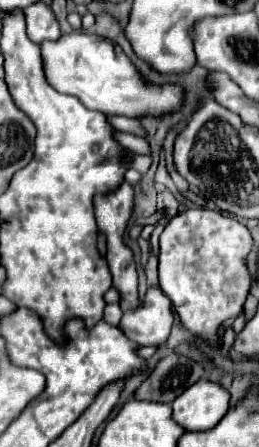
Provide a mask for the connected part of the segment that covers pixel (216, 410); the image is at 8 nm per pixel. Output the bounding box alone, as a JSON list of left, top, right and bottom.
[172,379,230,431]

